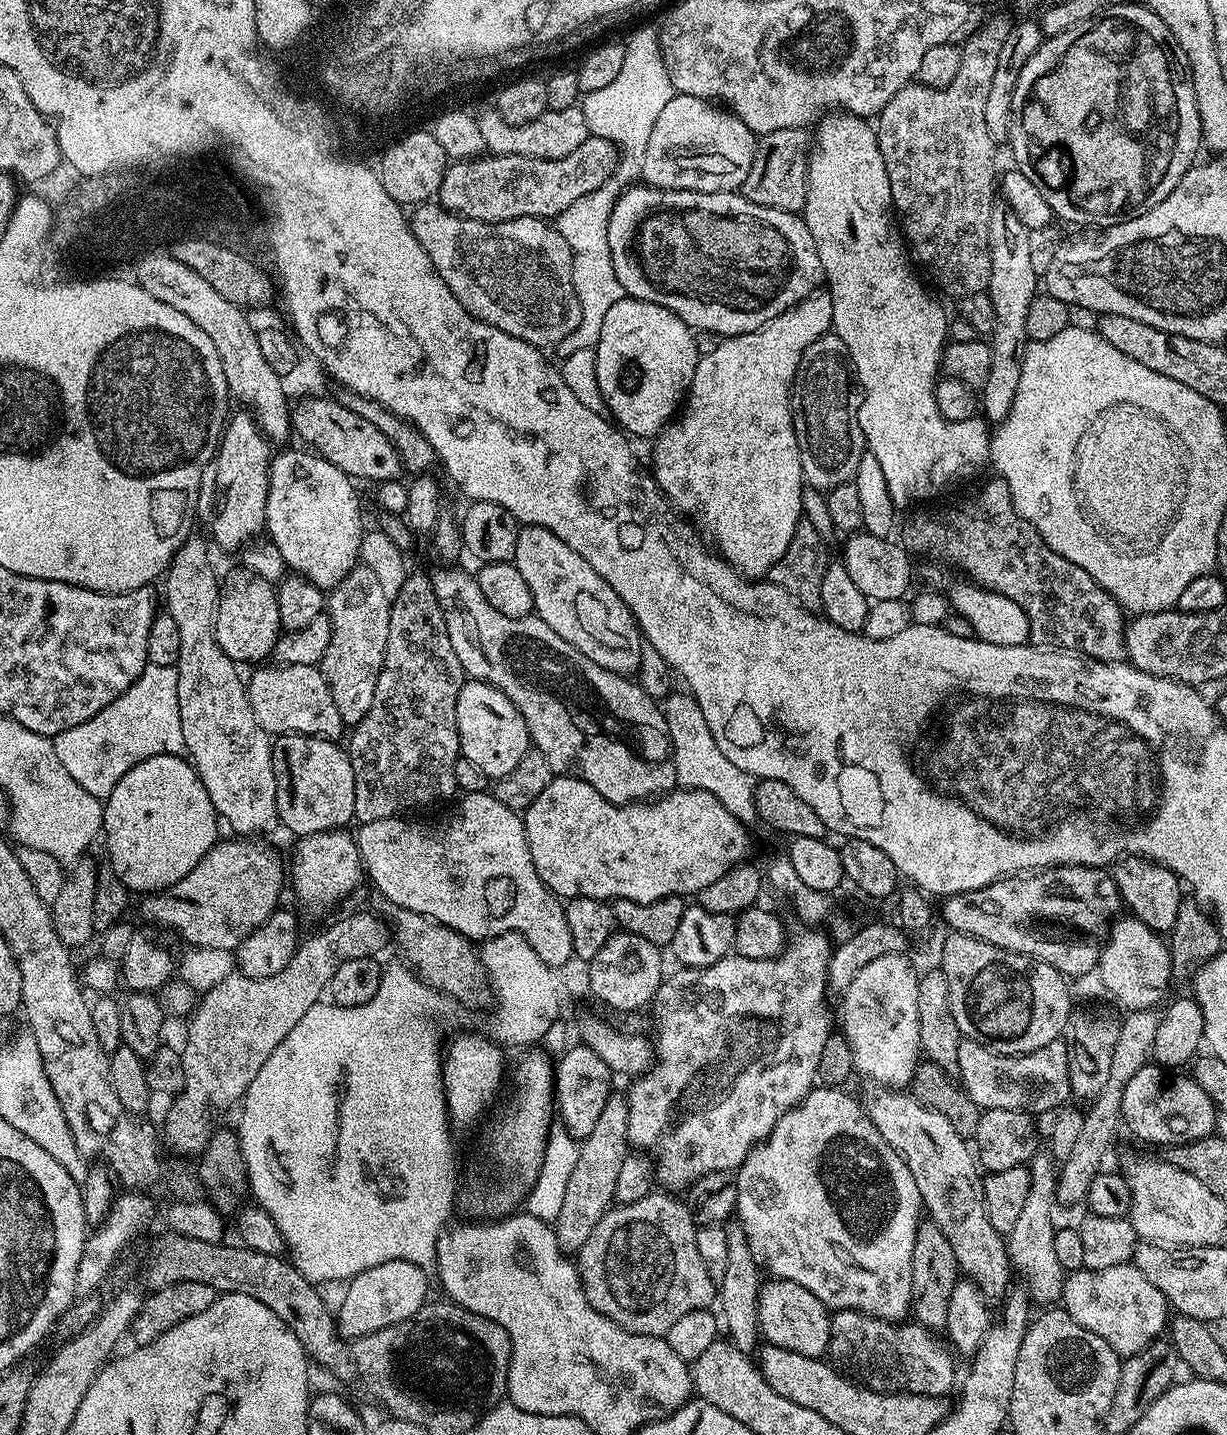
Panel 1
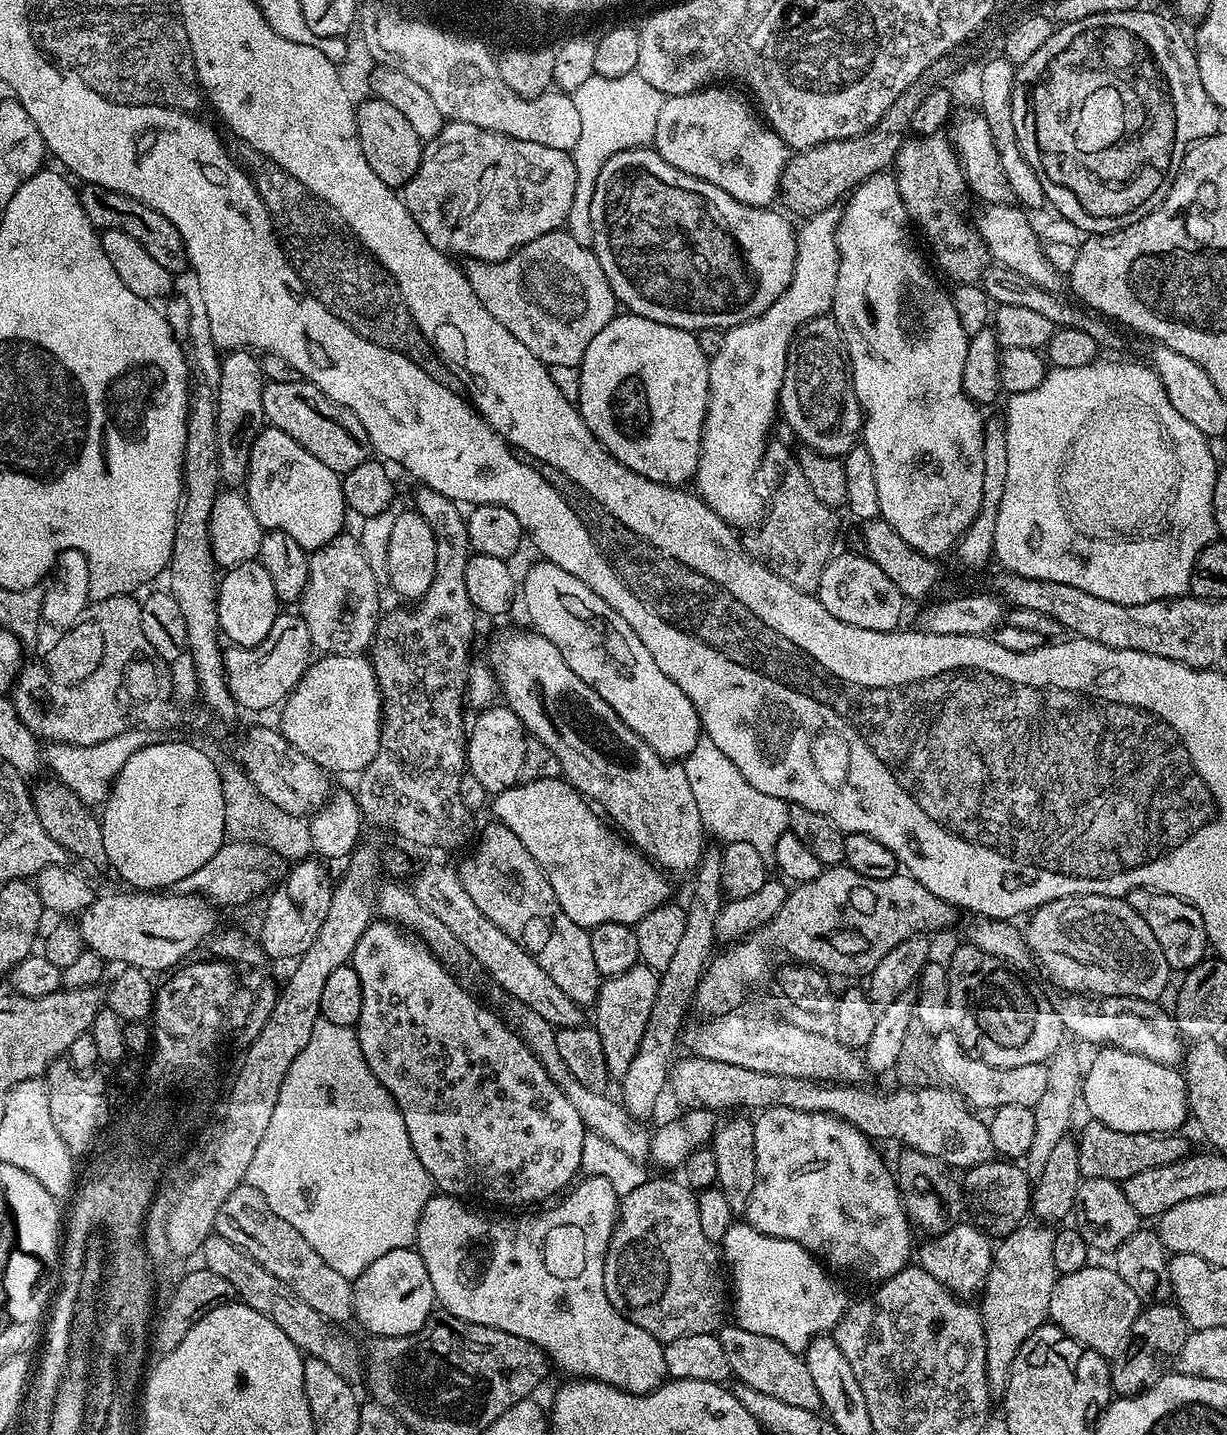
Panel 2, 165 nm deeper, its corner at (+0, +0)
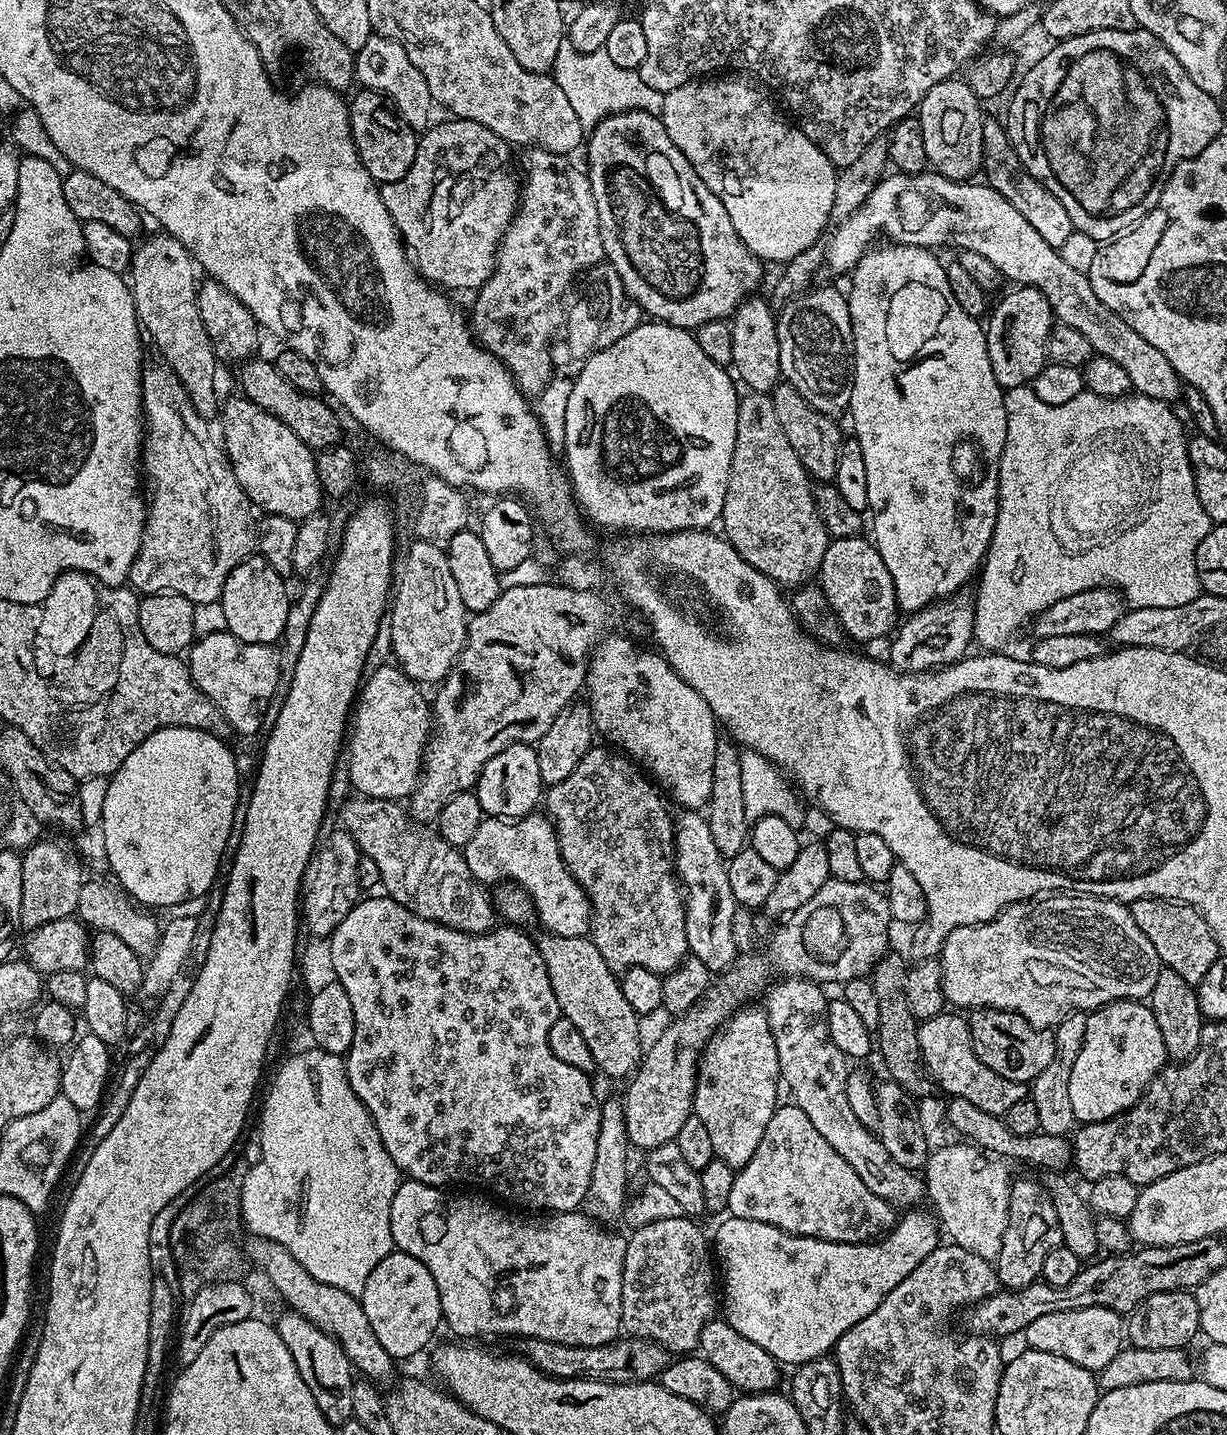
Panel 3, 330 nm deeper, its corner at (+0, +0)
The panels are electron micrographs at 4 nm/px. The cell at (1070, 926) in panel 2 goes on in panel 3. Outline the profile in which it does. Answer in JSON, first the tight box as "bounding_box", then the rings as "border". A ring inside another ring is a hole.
{"bounding_box":[938,894,1161,1030],"border":[[[1048,894],[1037,899],[1035,903],[1021,902],[1012,904],[1009,908],[999,912],[994,920],[988,920],[985,924],[971,924],[961,928],[951,929],[944,940],[944,949],[938,953],[938,959],[944,975],[944,998],[949,1005],[960,1010],[975,1010],[978,1008],[997,1008],[1003,1012],[1017,1012],[1026,1022],[1030,1022],[1041,1030],[1051,1029],[1060,1023],[1070,1012],[1077,1010],[1095,1010],[1104,1004],[1113,1004],[1115,1000],[1143,1001],[1151,997],[1154,990],[1154,982],[1158,982],[1158,974],[1161,970],[1160,959],[1151,944],[1150,938],[1138,930],[1138,922],[1134,922],[1132,909],[1127,903],[1119,900],[1106,900],[1102,896],[1086,896],[1083,894]]]}

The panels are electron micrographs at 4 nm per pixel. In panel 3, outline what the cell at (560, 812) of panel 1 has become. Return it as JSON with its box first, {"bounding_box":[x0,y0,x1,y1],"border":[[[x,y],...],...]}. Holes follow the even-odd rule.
{"bounding_box":[462,815,592,938],"border":[[[536,815],[521,816],[519,820],[486,818],[462,849],[464,867],[473,880],[484,886],[495,885],[505,878],[519,884],[532,900],[535,919],[540,919],[545,933],[566,938],[588,936],[592,905],[580,883],[564,865],[552,821],[547,815]]]}

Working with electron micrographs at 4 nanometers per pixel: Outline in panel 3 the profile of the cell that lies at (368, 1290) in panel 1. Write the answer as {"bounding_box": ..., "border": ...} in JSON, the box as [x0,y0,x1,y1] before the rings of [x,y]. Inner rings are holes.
{"bounding_box":[358,1250,442,1362],"border":[[[399,1250],[374,1266],[358,1299],[378,1341],[396,1362],[418,1355],[431,1342],[436,1327],[442,1324],[438,1286],[434,1286],[430,1270],[418,1258]]]}

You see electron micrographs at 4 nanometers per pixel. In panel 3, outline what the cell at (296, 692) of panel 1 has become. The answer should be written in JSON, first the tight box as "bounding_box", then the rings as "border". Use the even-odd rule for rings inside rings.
{"bounding_box":[346,664,434,802],"border":[[[389,664],[374,669],[372,677],[370,672],[363,681],[350,720],[346,756],[348,752],[348,776],[361,797],[400,802],[403,796],[411,797],[420,782],[424,750],[434,721],[429,701],[424,701],[416,681]]]}

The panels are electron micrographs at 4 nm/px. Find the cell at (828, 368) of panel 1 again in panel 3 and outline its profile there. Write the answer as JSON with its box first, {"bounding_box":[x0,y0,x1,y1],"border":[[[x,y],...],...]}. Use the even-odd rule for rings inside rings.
{"bounding_box":[776,288,854,418],"border":[[[816,288],[805,290],[792,297],[783,305],[782,310],[779,309],[776,316],[777,338],[781,348],[781,368],[780,375],[790,386],[794,386],[794,390],[798,390],[798,394],[802,394],[802,398],[806,398],[806,402],[810,402],[810,406],[814,406],[814,410],[818,410],[822,414],[836,418],[839,412],[847,413],[849,411],[848,403],[852,397],[852,377],[854,375],[854,334],[852,333],[852,323],[850,322],[850,310],[848,309],[848,297],[843,291],[840,292],[836,288]]]}

